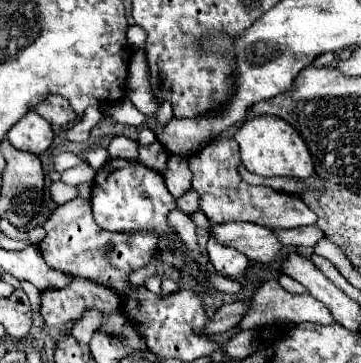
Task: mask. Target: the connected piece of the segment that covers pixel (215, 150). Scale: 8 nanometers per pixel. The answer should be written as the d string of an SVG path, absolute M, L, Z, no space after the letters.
M219 137L211 141L203 151L195 153L189 159L193 171L193 191L201 195L201 211L211 223L229 223L229 221L249 221L263 227L281 227L295 229L301 225L315 225L315 213L301 201L301 197L291 193L281 193L271 187L253 187L241 181L237 167L241 165L239 147L235 139Z

